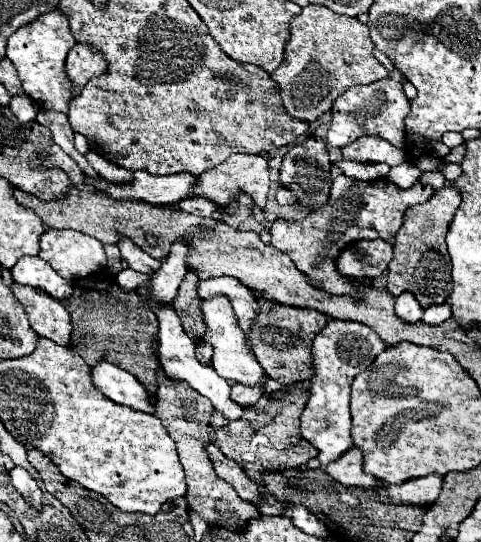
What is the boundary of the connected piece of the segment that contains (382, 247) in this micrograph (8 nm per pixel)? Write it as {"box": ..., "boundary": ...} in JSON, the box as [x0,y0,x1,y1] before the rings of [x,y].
{"box":[336,240,392,278],"boundary":[[[356,240],[340,250],[336,268],[348,278],[378,278],[392,260],[392,244],[386,240]]]}

